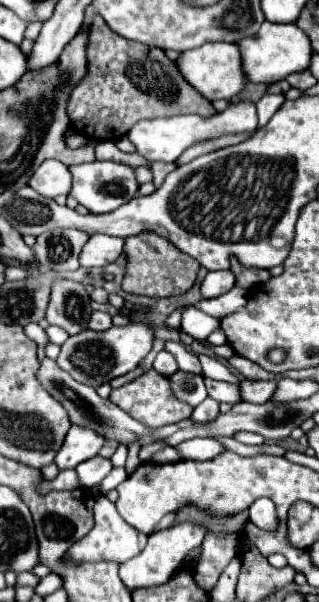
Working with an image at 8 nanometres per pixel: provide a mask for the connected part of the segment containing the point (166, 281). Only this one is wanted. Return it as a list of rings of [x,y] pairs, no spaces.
[[[138,233],[134,237],[126,239],[124,251],[128,255],[128,269],[122,281],[122,289],[136,295],[148,295],[148,297],[168,297],[168,295],[180,295],[188,291],[198,275],[198,261],[194,261],[190,255],[182,253],[180,249],[174,249],[166,237],[158,233]]]

